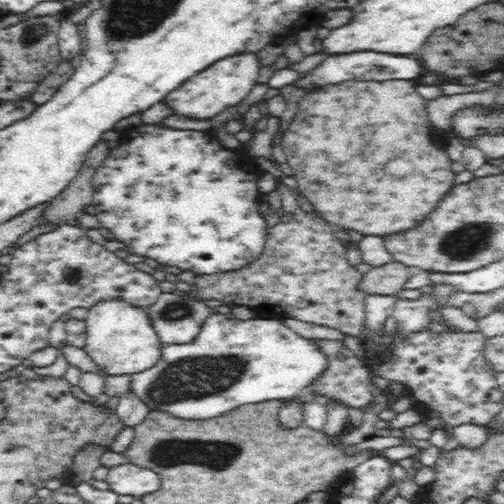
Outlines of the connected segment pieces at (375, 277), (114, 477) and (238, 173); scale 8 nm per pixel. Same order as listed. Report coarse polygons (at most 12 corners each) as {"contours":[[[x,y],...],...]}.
{"contours":[[[392,260],[363,274],[368,295],[395,295],[414,268]],[[126,463],[109,469],[112,491],[141,499],[156,493],[153,470]],[[138,125],[92,177],[103,228],[196,275],[258,260],[254,162]]]}

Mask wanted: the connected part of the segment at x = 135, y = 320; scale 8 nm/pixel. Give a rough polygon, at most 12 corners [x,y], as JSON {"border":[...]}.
{"border":[[121,298],[94,304],[84,350],[109,374],[157,365],[149,312]]}

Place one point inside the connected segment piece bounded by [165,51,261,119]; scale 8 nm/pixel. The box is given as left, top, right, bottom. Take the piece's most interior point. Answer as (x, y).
(227, 82)

